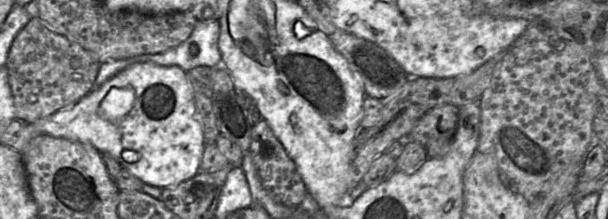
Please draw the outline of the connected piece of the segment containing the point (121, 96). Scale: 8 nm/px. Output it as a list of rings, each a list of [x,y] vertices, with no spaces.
[[[149,62],[130,65],[73,106],[32,124],[43,134],[77,140],[95,147],[100,153],[108,153],[123,168],[153,187],[174,187],[200,172],[205,147],[203,131],[197,119],[187,72],[178,66],[160,66]]]

